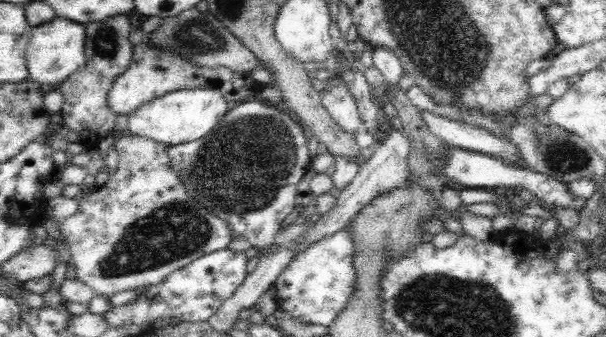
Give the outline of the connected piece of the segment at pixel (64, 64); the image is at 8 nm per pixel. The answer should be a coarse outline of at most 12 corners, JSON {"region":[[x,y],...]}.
{"region":[[54,18],[31,30],[29,81],[58,86],[85,61],[85,27]]}

